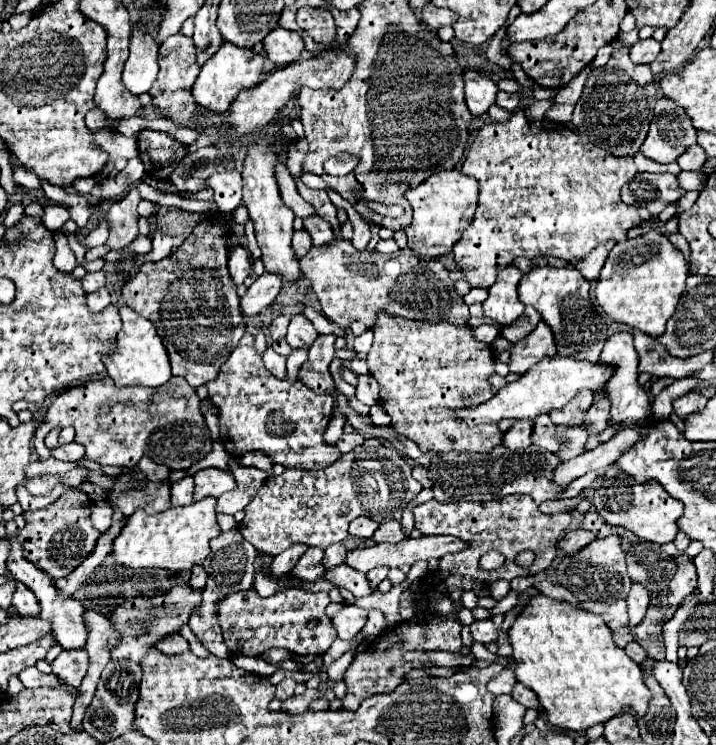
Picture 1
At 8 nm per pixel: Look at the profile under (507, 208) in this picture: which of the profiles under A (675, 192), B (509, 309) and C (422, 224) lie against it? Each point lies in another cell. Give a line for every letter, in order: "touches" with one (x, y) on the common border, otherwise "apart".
A: touches (620, 193)
B: touches (497, 274)
C: touches (477, 203)

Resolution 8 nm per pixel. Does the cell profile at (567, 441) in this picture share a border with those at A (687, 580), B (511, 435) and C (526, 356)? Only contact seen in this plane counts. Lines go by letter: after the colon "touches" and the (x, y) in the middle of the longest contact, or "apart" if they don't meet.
A: apart
B: touches (532, 431)
C: apart

